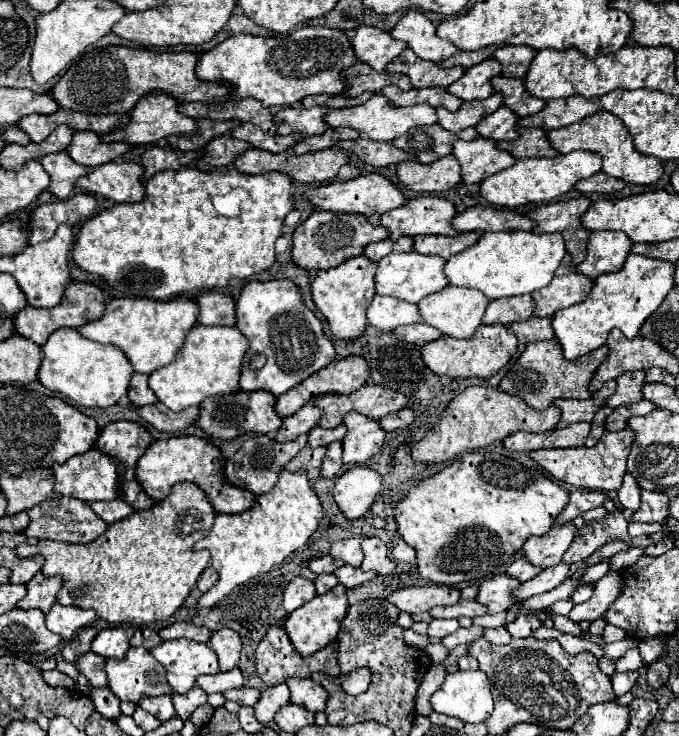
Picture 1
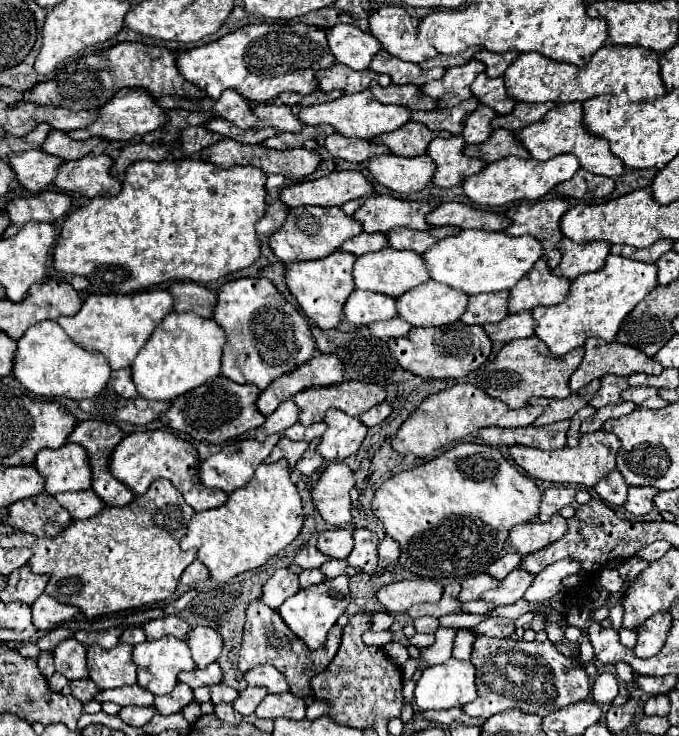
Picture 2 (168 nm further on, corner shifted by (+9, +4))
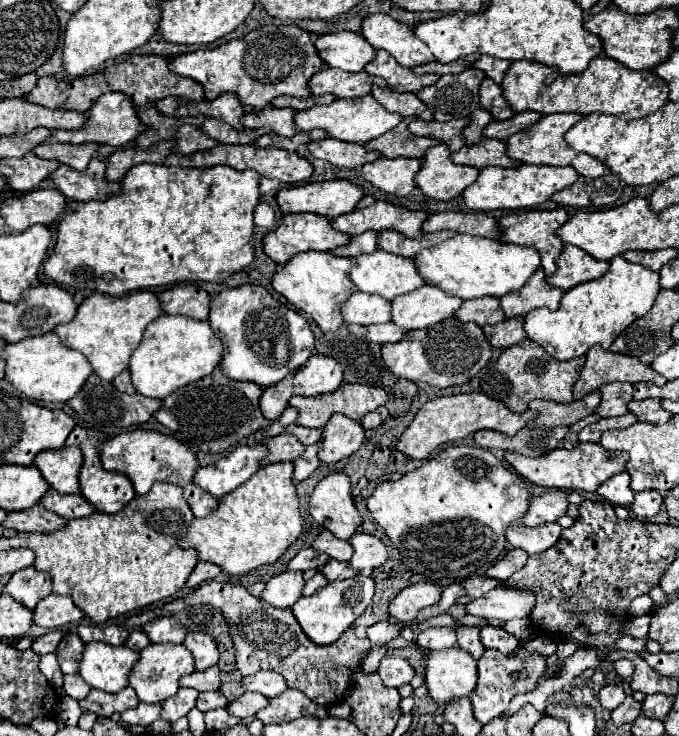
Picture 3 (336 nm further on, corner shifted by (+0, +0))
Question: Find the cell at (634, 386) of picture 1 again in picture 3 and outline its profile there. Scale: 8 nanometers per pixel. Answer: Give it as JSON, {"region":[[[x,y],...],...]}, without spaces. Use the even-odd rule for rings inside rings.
{"region":[[[612,383],[600,387],[602,401],[596,409],[600,417],[620,417],[628,413],[626,405],[632,401],[632,385],[628,383]]]}

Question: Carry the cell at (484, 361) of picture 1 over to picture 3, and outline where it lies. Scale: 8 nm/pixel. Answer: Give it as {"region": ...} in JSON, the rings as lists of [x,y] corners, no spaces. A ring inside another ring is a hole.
{"region":[[[454,317],[428,329],[408,331],[402,341],[382,345],[382,359],[396,377],[408,379],[412,383],[428,383],[432,387],[452,387],[466,383],[490,361],[490,357],[492,345],[486,341],[482,329],[476,323],[462,323]]]}

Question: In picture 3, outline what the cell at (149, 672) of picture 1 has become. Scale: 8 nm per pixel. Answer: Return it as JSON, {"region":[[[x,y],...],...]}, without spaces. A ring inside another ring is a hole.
{"region":[[[100,641],[84,645],[78,673],[94,689],[116,693],[128,685],[128,675],[138,661],[138,651],[112,647]]]}

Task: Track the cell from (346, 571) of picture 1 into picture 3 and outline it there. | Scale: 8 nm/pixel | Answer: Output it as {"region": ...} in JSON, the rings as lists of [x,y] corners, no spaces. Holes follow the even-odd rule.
{"region":[[[328,559],[322,567],[320,573],[328,579],[328,581],[336,581],[336,579],[350,579],[356,575],[356,571],[352,571],[352,567],[348,567],[348,563],[344,561],[336,561],[336,559]]]}

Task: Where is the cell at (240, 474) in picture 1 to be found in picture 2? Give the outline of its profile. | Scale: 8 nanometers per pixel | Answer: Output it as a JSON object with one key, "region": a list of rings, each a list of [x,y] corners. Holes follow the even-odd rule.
{"region":[[[275,433],[267,437],[265,443],[259,443],[257,439],[241,439],[229,443],[217,455],[211,455],[199,465],[201,483],[225,493],[233,493],[235,489],[245,487],[251,481],[257,465],[269,457],[281,437],[283,435]]]}

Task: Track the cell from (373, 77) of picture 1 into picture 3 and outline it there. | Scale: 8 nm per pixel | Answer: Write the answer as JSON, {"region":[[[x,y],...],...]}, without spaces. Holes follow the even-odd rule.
{"region":[[[326,67],[312,75],[312,79],[308,81],[308,89],[312,91],[312,95],[332,93],[336,99],[356,99],[356,97],[368,95],[372,83],[386,87],[382,79],[378,79],[378,77],[374,79],[366,71],[346,73],[340,69]]]}

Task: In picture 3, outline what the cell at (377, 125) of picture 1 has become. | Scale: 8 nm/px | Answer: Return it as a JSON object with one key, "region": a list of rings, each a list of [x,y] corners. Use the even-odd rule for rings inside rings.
{"region":[[[370,95],[366,97],[358,97],[354,101],[340,101],[334,99],[330,105],[316,105],[312,109],[304,109],[298,111],[294,115],[294,123],[300,131],[312,131],[316,127],[324,129],[330,137],[340,139],[340,141],[350,141],[350,143],[368,143],[374,137],[384,135],[386,131],[394,129],[398,123],[402,121],[400,115],[392,115],[390,111],[384,111],[384,107],[380,107]]]}

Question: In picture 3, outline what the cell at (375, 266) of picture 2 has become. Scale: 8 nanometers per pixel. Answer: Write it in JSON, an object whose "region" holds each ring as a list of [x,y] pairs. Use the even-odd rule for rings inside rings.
{"region":[[[382,249],[356,255],[350,269],[350,279],[358,291],[376,293],[388,301],[424,285],[412,259],[396,257]]]}

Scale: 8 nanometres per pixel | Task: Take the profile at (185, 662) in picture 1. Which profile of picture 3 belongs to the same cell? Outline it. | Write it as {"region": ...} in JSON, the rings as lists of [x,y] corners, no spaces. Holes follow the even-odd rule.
{"region":[[[150,643],[144,651],[140,651],[140,659],[132,667],[132,673],[128,675],[128,685],[136,691],[142,703],[162,703],[164,699],[176,695],[178,679],[192,671],[194,671],[192,653],[186,647],[174,643],[162,643],[162,645]]]}

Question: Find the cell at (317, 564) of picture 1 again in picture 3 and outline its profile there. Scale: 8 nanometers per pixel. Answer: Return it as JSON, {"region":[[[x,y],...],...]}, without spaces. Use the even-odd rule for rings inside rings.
{"region":[[[314,547],[302,549],[296,553],[296,557],[288,563],[288,569],[292,571],[308,571],[308,569],[320,569],[328,561],[328,555],[322,551],[316,551]]]}

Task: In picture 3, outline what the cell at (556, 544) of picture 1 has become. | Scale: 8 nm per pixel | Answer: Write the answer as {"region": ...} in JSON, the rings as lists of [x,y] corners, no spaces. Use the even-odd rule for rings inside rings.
{"region":[[[544,523],[538,527],[526,527],[526,525],[514,525],[506,529],[506,541],[512,547],[524,549],[528,555],[542,553],[556,545],[560,539],[562,527],[558,523]]]}

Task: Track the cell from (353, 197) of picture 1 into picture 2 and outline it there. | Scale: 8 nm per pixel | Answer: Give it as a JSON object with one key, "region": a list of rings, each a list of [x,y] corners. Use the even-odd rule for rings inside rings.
{"region":[[[337,171],[313,181],[301,181],[281,191],[281,201],[287,207],[319,205],[319,207],[341,207],[351,199],[371,197],[373,185],[361,171]]]}

